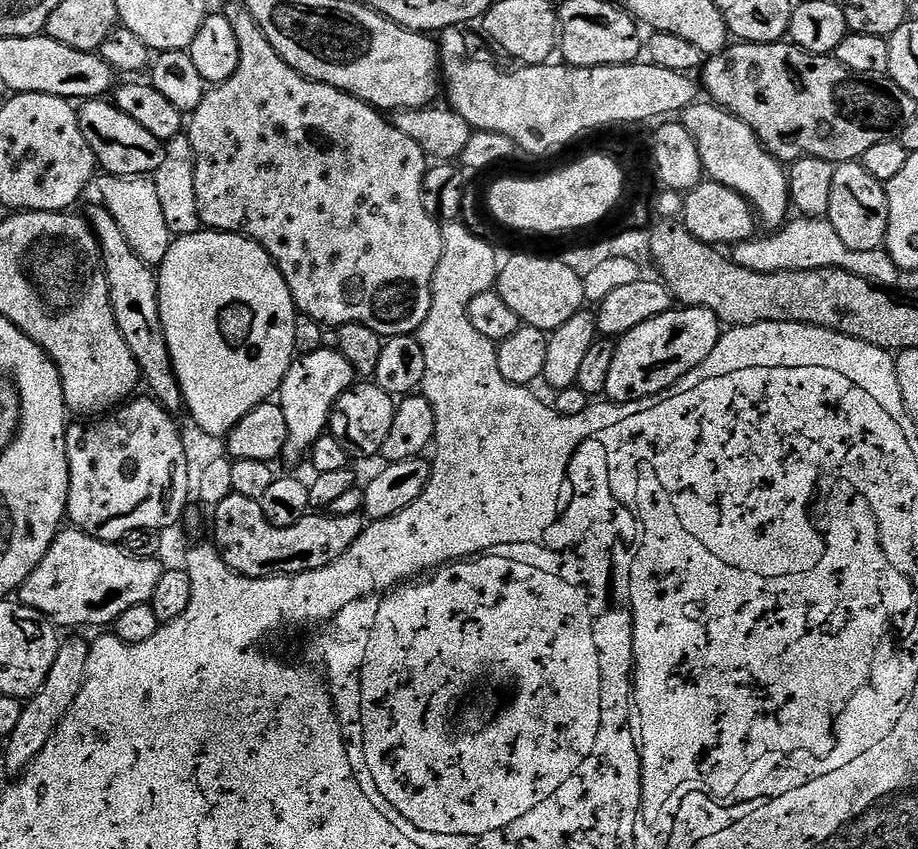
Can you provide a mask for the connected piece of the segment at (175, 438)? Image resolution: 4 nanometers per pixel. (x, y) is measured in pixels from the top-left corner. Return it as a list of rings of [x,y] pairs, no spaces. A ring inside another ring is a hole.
[[[132,398],[123,406],[117,407],[111,414],[101,415],[99,418],[89,419],[84,424],[73,423],[67,429],[64,445],[68,455],[68,510],[67,519],[72,520],[73,529],[85,532],[88,536],[93,536],[95,540],[107,540],[109,542],[123,541],[123,536],[128,536],[131,532],[152,532],[155,528],[167,530],[179,523],[184,512],[184,507],[190,503],[190,496],[184,492],[184,465],[187,464],[186,453],[183,450],[183,438],[181,436],[181,425],[172,421],[172,416],[160,404],[155,404],[152,400],[136,400]]]

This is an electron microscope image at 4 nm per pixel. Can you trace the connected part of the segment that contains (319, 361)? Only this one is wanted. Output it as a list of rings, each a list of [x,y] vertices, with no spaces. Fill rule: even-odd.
[[[335,347],[320,348],[317,352],[306,353],[305,356],[304,353],[297,355],[290,366],[290,370],[286,374],[286,378],[280,384],[278,393],[278,403],[282,414],[286,418],[286,430],[288,431],[283,454],[283,459],[285,461],[302,459],[303,456],[319,442],[320,435],[322,435],[323,432],[327,433],[329,431],[332,410],[336,407],[338,398],[347,388],[352,387],[357,376],[358,373],[356,369],[353,368],[352,363],[350,363]]]

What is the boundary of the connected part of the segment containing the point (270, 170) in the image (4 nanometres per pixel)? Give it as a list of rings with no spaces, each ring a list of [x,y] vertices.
[[[233,15],[231,21],[240,47],[238,70],[234,70],[234,74],[226,82],[205,91],[201,104],[191,113],[192,125],[189,123],[186,128],[195,160],[193,176],[199,223],[208,230],[239,232],[249,236],[251,240],[258,241],[279,266],[282,278],[286,278],[286,286],[290,286],[297,313],[304,315],[305,312],[320,324],[361,324],[374,330],[382,338],[419,333],[420,327],[428,317],[428,311],[432,308],[432,279],[444,249],[441,225],[437,217],[432,212],[428,213],[428,208],[424,205],[425,176],[430,169],[430,160],[423,146],[396,129],[391,119],[385,118],[365,100],[360,100],[349,92],[340,92],[328,84],[306,80],[301,72],[296,72],[279,56],[274,46],[270,46],[266,34],[262,34],[262,30],[252,21],[251,16]]]

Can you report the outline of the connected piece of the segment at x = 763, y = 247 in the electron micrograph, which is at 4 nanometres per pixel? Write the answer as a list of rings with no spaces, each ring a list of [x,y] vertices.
[[[801,216],[795,219],[787,221],[770,238],[760,236],[733,245],[730,252],[732,262],[744,269],[754,270],[756,273],[805,272],[822,268],[838,268],[855,273],[861,270],[861,273],[873,283],[888,288],[895,287],[895,283],[900,276],[902,277],[901,269],[897,267],[892,256],[885,249],[852,252],[842,238],[838,237],[837,231],[827,219]]]

